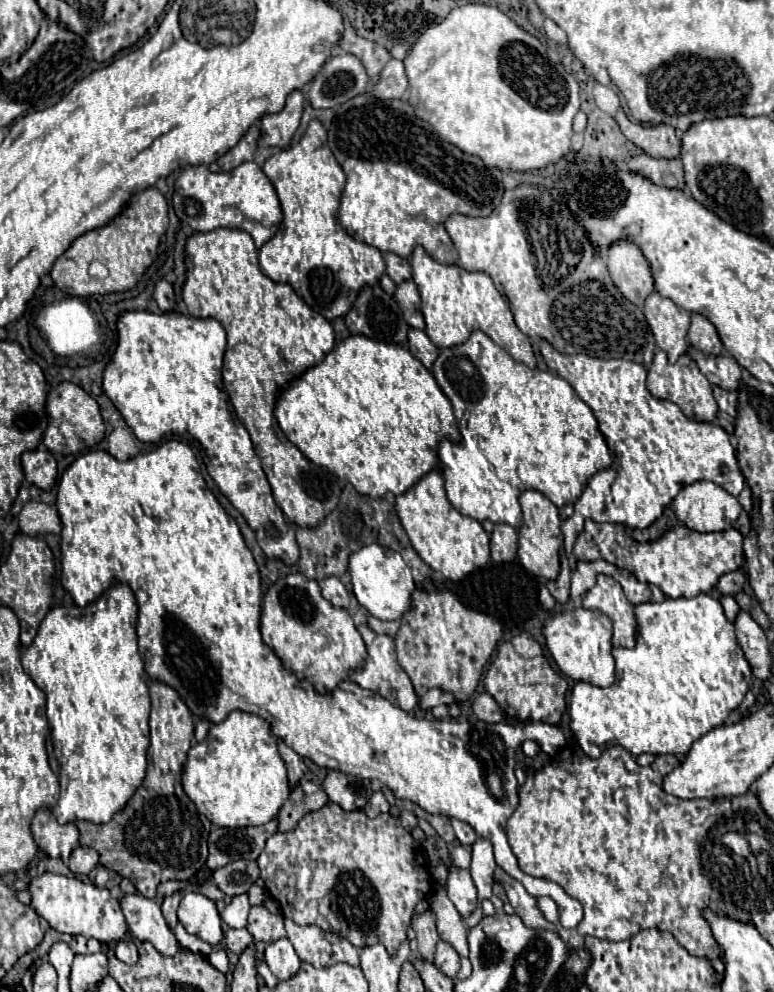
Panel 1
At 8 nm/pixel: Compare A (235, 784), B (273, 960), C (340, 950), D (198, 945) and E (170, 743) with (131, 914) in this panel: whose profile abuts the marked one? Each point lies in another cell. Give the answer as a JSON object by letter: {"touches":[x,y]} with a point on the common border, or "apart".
{"A":"apart","B":"apart","C":"apart","D":{"touches":[175,936]},"E":{"touches":[145,895]}}

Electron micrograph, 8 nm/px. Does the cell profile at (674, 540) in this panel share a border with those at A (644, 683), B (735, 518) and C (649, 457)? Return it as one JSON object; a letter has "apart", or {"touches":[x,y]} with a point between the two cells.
{"A":{"touches":[688,597]},"B":{"touches":[712,531]},"C":{"touches":[595,521]}}

